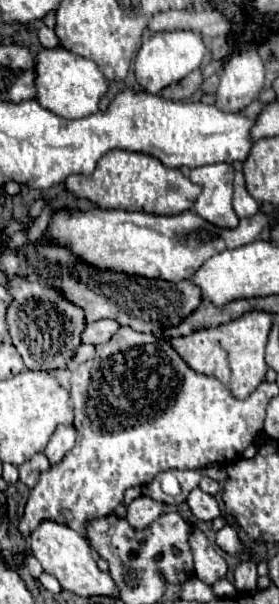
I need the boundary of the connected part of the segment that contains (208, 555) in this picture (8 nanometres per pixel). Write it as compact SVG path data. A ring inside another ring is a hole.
M195 528L195 538L191 538L191 550L195 558L195 574L207 586L213 586L217 580L223 580L227 574L225 560L215 552L205 534Z

